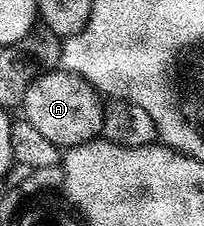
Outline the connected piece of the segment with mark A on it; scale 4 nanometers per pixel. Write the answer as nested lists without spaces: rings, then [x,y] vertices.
[[[57,69],[46,71],[34,80],[26,89],[22,104],[23,118],[40,130],[54,145],[61,149],[76,147],[80,143],[91,143],[100,135],[100,126],[104,116],[102,96],[87,79],[75,71]]]

